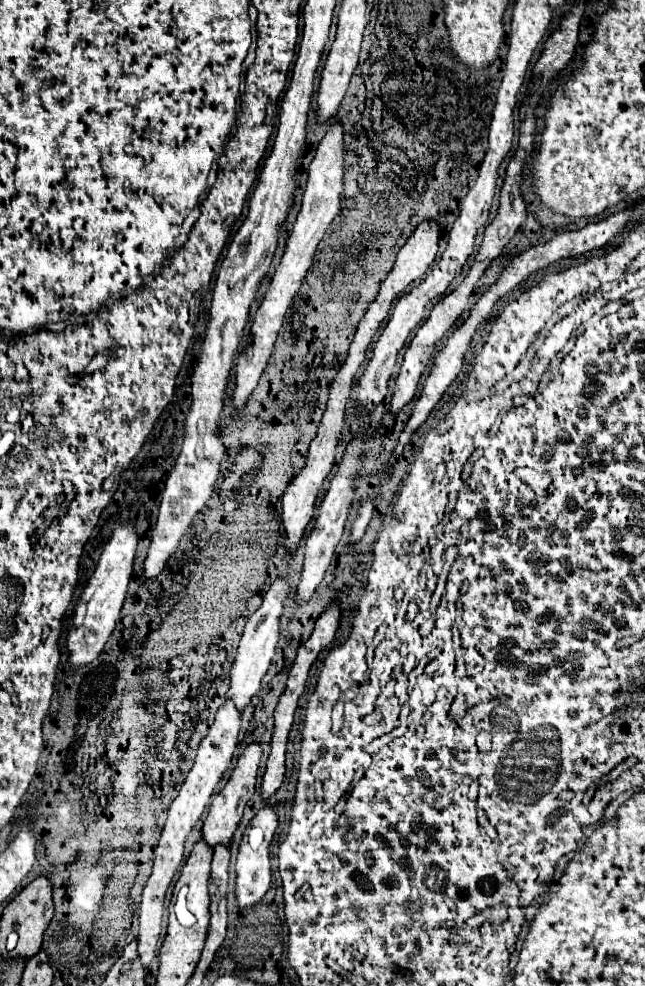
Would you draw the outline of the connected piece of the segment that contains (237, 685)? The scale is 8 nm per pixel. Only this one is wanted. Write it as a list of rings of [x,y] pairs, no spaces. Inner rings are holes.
[[[279,577],[275,579],[275,583],[269,587],[267,595],[263,597],[263,605],[253,613],[253,617],[247,621],[245,625],[245,633],[241,637],[239,643],[239,651],[237,651],[237,659],[231,667],[231,685],[227,689],[227,699],[231,699],[237,707],[239,713],[243,713],[243,709],[251,703],[253,695],[259,691],[261,687],[261,679],[269,669],[269,663],[275,655],[275,645],[279,639],[279,615],[283,611],[283,601],[289,597],[289,585],[287,585],[287,577]]]

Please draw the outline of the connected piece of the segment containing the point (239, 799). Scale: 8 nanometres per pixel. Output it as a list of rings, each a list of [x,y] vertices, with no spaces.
[[[251,743],[245,747],[243,755],[239,757],[227,785],[215,795],[213,799],[213,805],[209,809],[209,815],[205,819],[205,825],[203,825],[203,841],[215,849],[217,845],[225,845],[229,847],[231,845],[231,839],[233,839],[233,833],[243,817],[243,809],[247,805],[247,801],[251,799],[251,795],[255,793],[255,783],[257,783],[257,769],[259,769],[259,761],[261,761],[261,745],[259,743]]]

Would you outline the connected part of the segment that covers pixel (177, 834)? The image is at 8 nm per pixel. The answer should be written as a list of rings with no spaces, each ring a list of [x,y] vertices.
[[[225,701],[221,705],[221,709],[217,711],[217,719],[213,719],[213,725],[209,727],[207,737],[201,741],[199,751],[197,751],[197,759],[193,769],[189,771],[185,783],[181,785],[179,795],[175,797],[175,801],[169,807],[169,817],[167,823],[163,827],[163,835],[159,839],[159,847],[157,847],[157,857],[155,857],[155,865],[153,865],[153,873],[145,883],[145,889],[141,891],[141,901],[137,907],[137,915],[139,915],[139,931],[137,940],[139,943],[139,957],[143,967],[149,967],[149,963],[155,957],[155,947],[159,941],[159,931],[161,931],[161,915],[163,915],[163,901],[165,901],[165,893],[183,861],[183,843],[187,839],[187,835],[191,833],[191,829],[197,825],[201,813],[205,811],[205,807],[209,805],[211,797],[217,791],[217,785],[223,781],[225,773],[231,769],[231,759],[237,747],[237,735],[241,729],[241,715],[237,715],[237,711],[233,711],[233,703]]]

